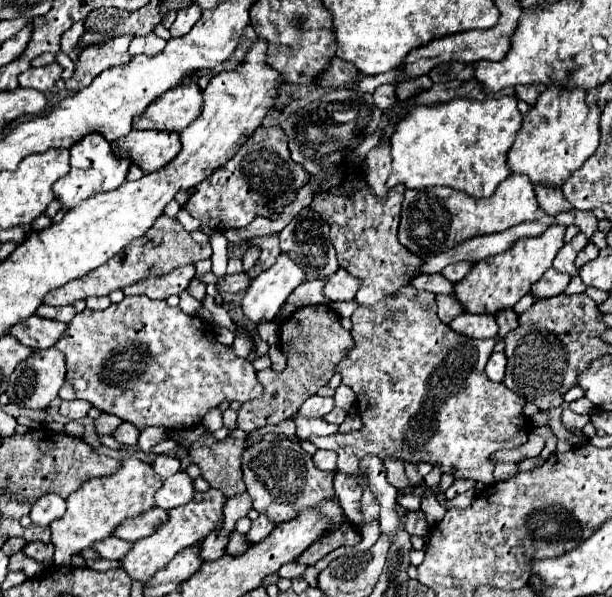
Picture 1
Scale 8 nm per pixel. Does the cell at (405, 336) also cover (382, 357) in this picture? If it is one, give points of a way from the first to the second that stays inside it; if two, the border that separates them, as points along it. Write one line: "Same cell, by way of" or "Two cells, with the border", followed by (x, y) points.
Same cell, by way of (407, 349)

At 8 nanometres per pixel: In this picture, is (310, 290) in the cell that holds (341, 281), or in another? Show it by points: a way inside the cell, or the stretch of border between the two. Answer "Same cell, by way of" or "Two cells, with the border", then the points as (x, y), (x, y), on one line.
Two cells, with the border (329, 278), (329, 281), (326, 282), (325, 288), (323, 289), (323, 293), (325, 294), (325, 297), (329, 298), (332, 302)

